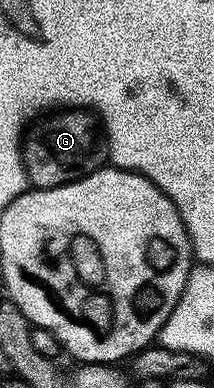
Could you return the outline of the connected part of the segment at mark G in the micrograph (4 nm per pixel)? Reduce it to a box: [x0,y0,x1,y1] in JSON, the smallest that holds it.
[22,108,106,190]

